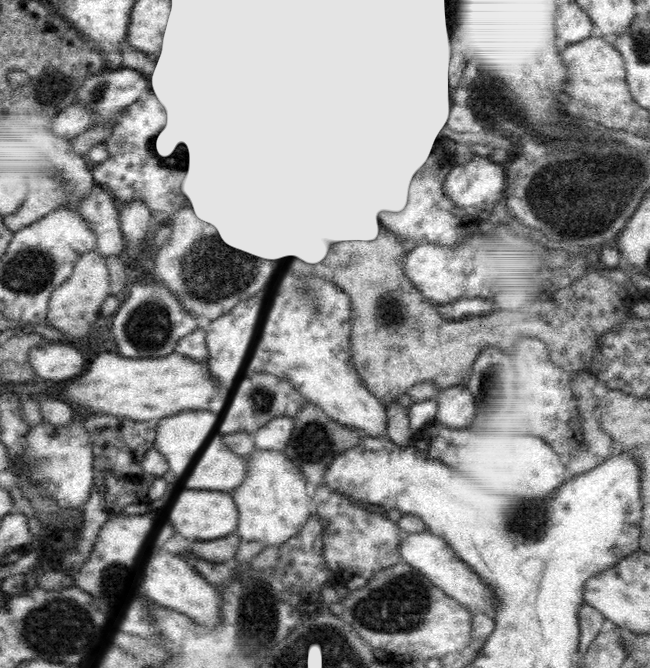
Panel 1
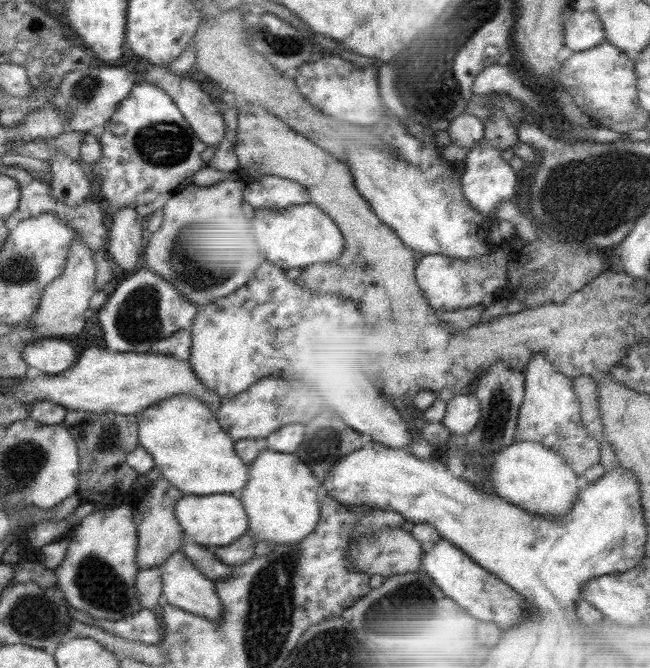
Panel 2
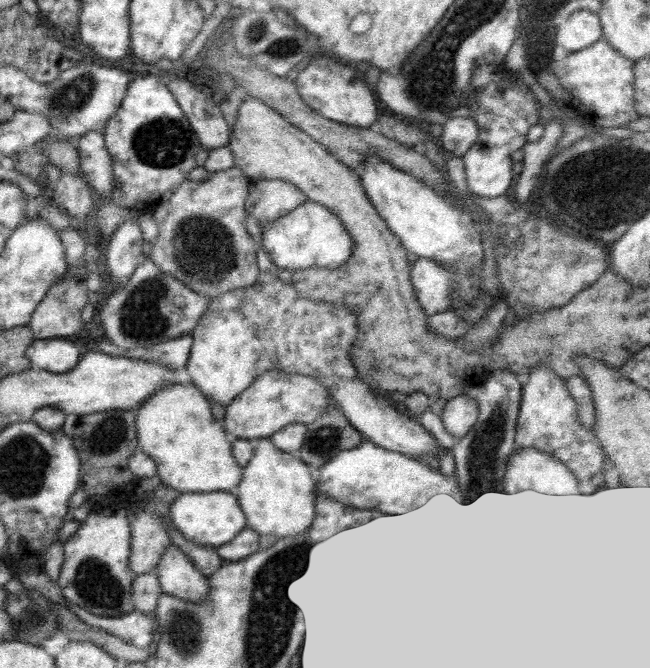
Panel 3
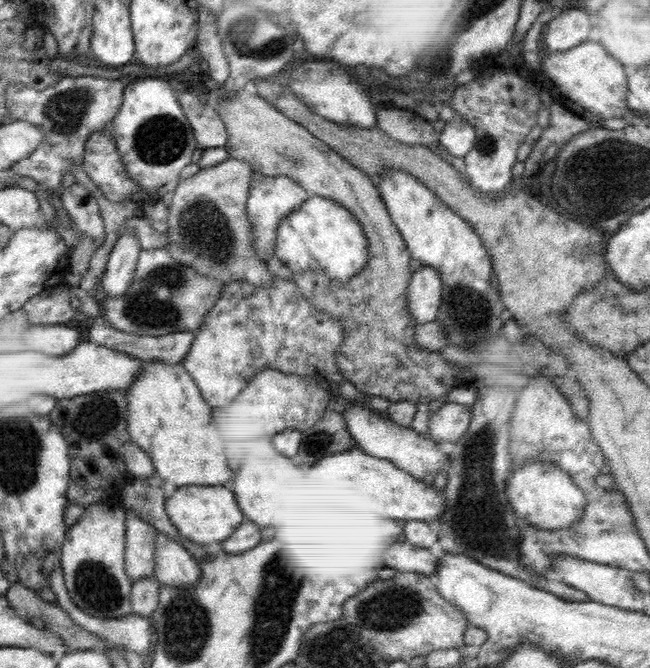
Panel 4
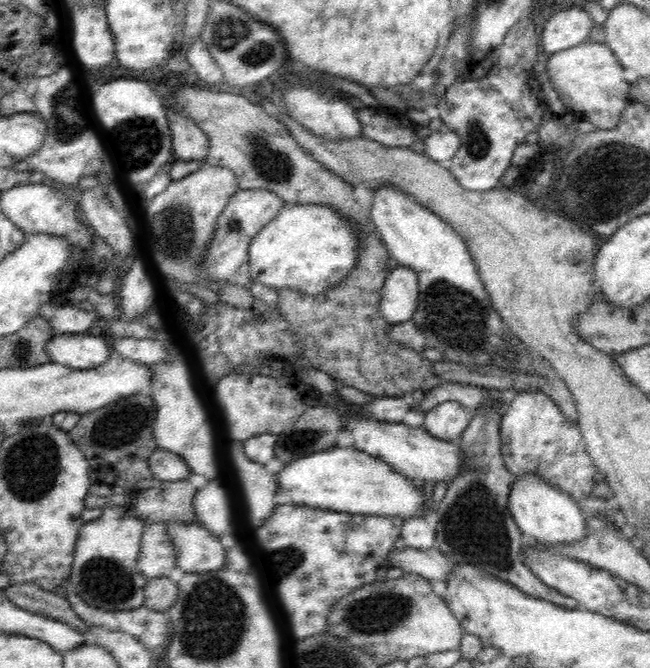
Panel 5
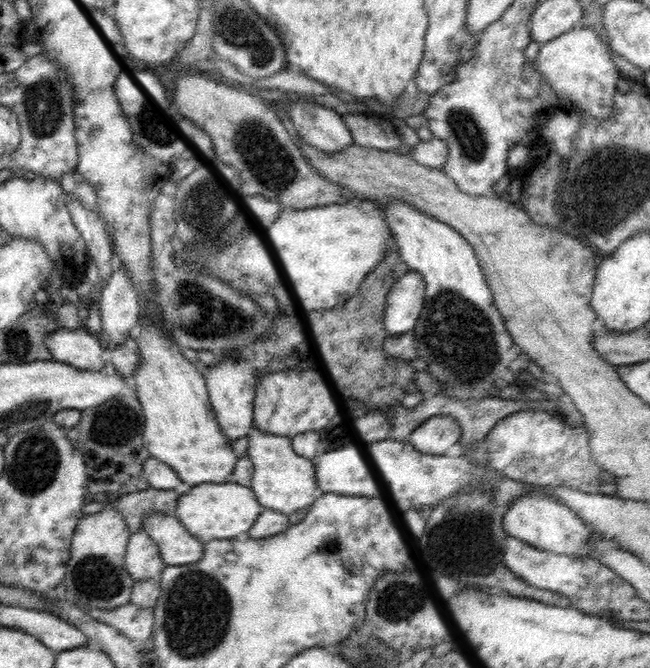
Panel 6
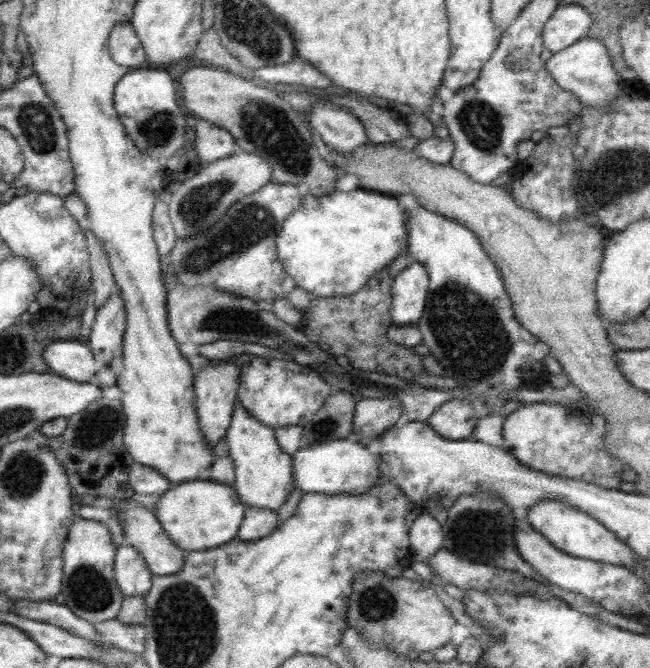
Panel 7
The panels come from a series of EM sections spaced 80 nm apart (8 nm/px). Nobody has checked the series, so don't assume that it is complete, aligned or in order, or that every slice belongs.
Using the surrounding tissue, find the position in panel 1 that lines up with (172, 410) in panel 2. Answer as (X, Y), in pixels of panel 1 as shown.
(185, 416)

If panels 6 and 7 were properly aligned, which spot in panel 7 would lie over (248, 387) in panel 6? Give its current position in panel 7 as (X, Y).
(234, 376)

